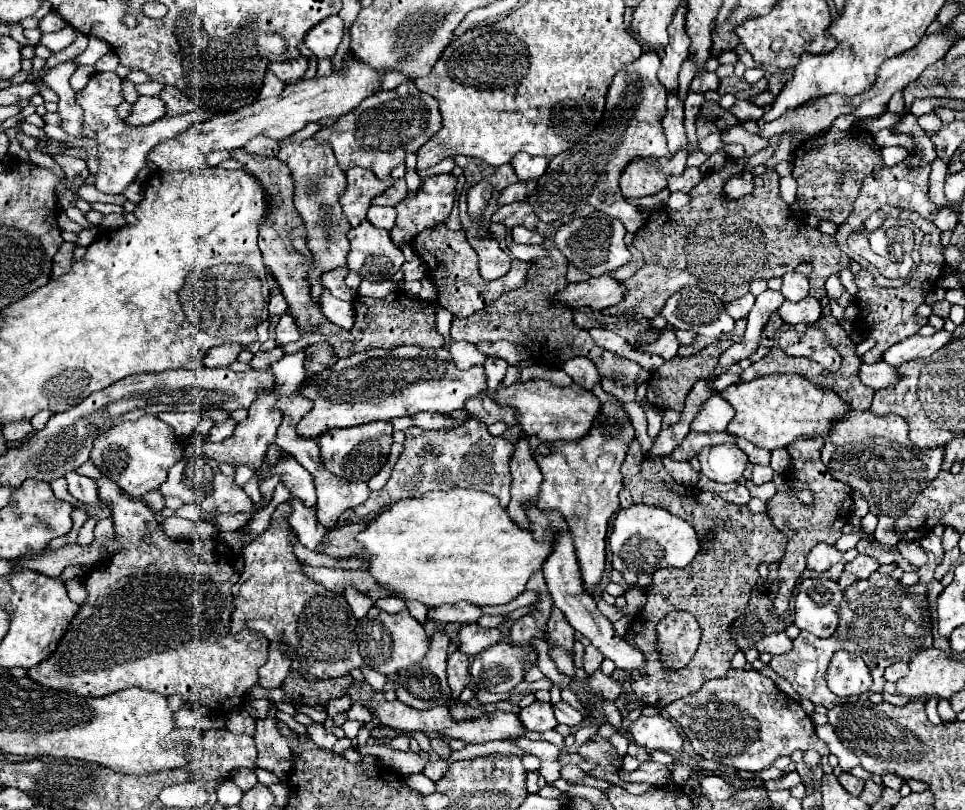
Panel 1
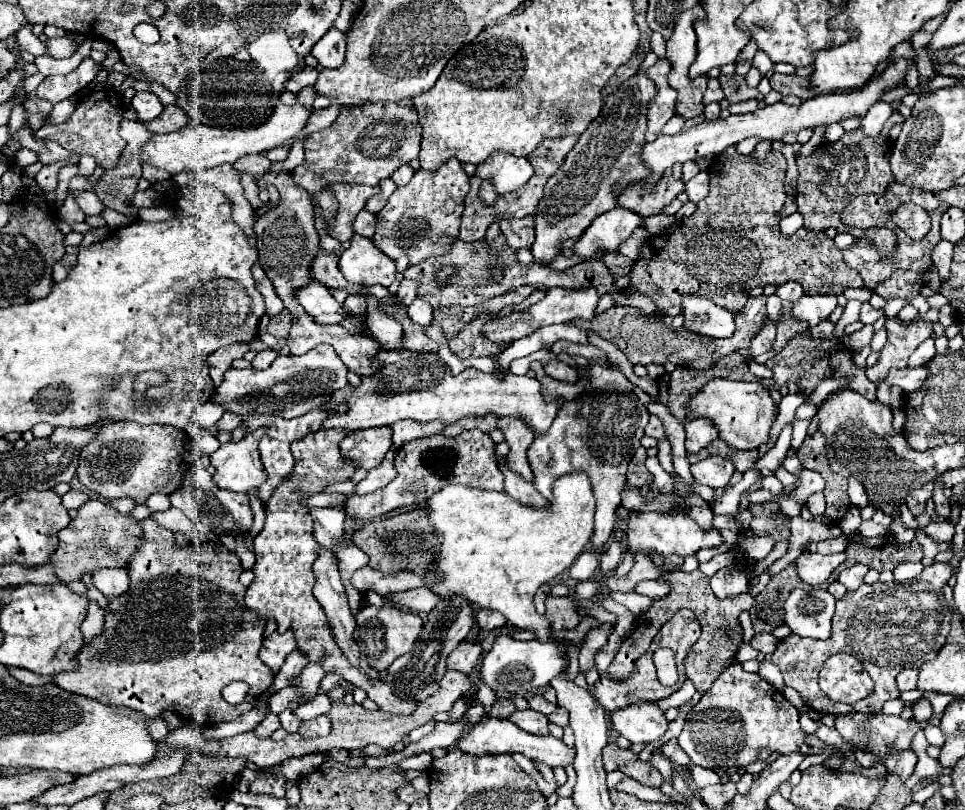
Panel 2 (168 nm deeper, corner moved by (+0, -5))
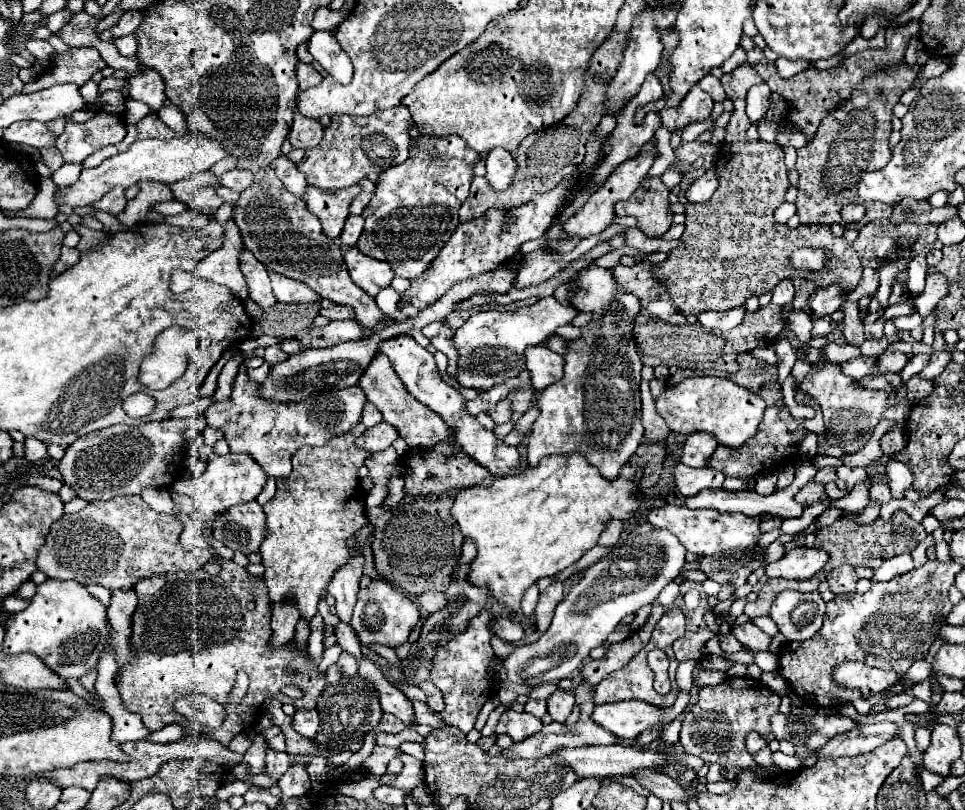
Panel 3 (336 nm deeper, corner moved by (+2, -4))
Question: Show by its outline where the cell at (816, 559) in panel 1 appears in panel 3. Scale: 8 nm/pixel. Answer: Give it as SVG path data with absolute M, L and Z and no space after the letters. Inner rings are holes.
M792 548L778 562L766 566L766 574L770 578L792 578L792 580L810 580L816 576L826 564L830 556L820 548Z

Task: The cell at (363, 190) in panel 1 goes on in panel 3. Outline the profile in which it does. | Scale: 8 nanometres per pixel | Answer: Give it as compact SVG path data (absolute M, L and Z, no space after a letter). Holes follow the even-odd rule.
M360 184L344 188L344 190L336 190L336 192L326 192L326 190L318 190L318 188L310 188L304 194L304 202L308 206L308 210L318 216L318 220L322 222L322 230L328 238L338 238L340 230L344 228L344 222L348 218L348 208L350 202L356 194L360 194Z

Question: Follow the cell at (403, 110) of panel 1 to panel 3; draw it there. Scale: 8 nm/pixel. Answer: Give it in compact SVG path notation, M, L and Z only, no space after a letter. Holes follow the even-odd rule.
M402 104L388 110L376 110L376 114L370 114L368 118L352 118L348 114L332 116L330 126L324 128L320 144L306 148L306 160L298 164L298 170L306 176L308 186L320 190L334 192L358 184L368 174L382 174L384 170L406 162L412 142L412 124L410 110Z

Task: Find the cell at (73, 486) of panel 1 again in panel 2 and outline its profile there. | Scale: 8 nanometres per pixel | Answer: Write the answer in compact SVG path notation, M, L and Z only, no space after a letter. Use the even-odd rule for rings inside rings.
M92 499L78 509L78 517L72 519L68 527L58 531L58 539L58 549L52 555L51 561L59 580L67 583L80 581L84 575L92 575L102 567L126 567L140 547L142 527L132 515L122 515L114 507Z

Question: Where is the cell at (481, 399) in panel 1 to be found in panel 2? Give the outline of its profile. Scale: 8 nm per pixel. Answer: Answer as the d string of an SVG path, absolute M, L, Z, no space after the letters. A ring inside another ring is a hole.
M516 417L498 419L498 427L502 429L502 433L510 445L510 453L506 457L508 467L514 467L514 471L518 471L524 479L532 481L534 477L532 477L526 453L534 441L534 431L530 427L526 427L526 423L522 419L516 419Z

